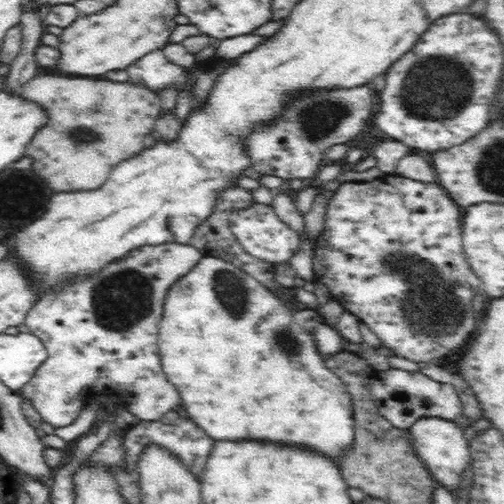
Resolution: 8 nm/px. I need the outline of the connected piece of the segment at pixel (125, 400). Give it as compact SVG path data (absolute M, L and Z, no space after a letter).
M169 242L156 246L141 246L131 250L121 259L108 263L96 276L68 279L62 288L42 297L29 310L25 325L30 333L44 343L47 357L33 374L28 384L16 393L40 414L44 421L60 428L78 420L80 412L97 394L107 393L118 398L128 411L143 421L160 419L170 411L178 410L178 389L168 380L161 365L158 344L158 321L164 312L168 291L192 270L204 256L201 250L190 244Z

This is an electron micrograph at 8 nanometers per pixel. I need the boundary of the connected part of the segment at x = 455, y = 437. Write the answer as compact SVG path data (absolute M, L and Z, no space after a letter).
M423 416L417 418L408 429L415 453L422 459L423 464L428 466L428 472L434 474L434 480L442 482L448 488L454 488L460 482L460 474L464 472L468 462L471 464L471 454L462 436L462 427L453 420Z

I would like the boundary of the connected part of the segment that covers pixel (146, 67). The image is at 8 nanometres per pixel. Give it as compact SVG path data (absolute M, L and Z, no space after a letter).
M162 49L154 50L138 61L134 61L132 65L126 69L129 80L135 84L144 84L152 93L160 94L164 92L164 86L170 82L176 82L178 86L182 86L184 82L184 74L182 67L170 64L162 53Z

